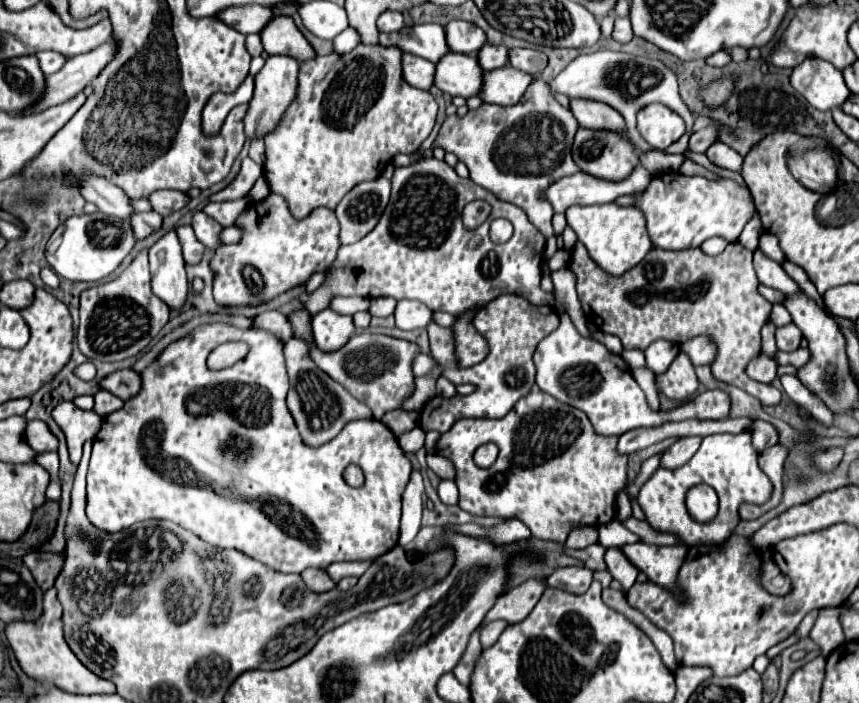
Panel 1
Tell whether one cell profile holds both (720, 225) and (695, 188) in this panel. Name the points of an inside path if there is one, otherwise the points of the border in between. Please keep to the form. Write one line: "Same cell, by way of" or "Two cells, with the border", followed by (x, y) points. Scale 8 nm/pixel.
Same cell, by way of (717, 226)

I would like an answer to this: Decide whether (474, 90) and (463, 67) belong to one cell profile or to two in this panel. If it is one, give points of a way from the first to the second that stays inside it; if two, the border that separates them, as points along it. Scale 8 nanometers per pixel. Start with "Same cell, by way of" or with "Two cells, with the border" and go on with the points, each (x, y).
Same cell, by way of (470, 78)

